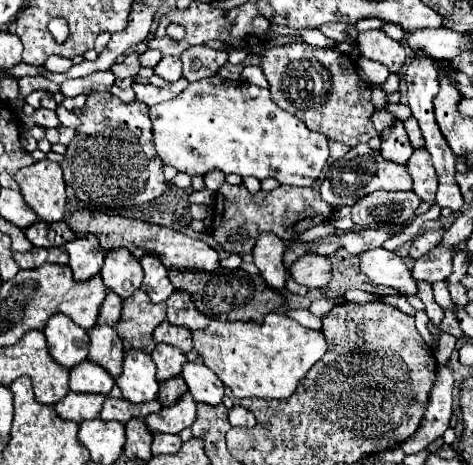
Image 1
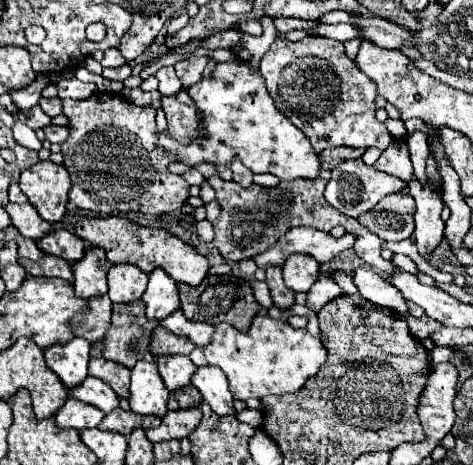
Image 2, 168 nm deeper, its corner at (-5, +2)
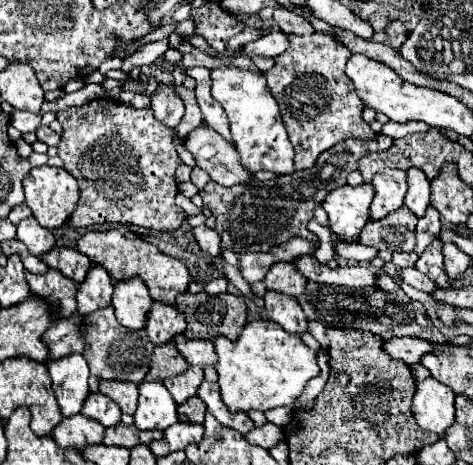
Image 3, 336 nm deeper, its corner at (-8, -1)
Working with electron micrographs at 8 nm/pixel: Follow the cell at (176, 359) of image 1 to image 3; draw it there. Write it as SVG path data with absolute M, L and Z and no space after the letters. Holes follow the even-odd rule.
M188 367L184 373L180 373L176 377L168 377L168 381L164 381L164 385L172 393L176 403L184 403L188 397L196 395L196 389L202 381L204 381L202 367Z

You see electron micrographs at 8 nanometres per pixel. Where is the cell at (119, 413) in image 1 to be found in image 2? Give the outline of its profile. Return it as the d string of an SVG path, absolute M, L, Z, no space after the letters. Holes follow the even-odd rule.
M117 408L117 410L113 410L113 414L107 414L97 428L129 436L135 428L145 428L147 430L147 428L157 428L159 424L161 424L159 418L137 418L137 414L133 414L131 410L125 412L125 410Z

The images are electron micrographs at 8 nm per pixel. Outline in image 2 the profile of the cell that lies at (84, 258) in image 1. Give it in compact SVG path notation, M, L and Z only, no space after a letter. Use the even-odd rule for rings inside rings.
M97 246L87 248L81 262L73 264L75 296L89 300L107 294L107 270L109 266L105 252Z

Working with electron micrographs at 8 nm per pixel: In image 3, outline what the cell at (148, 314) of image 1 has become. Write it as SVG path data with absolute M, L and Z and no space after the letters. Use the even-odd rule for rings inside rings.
M112 305L98 309L84 317L86 325L86 349L84 357L90 365L90 391L98 391L98 379L114 379L114 381L132 381L140 383L152 359L154 345L146 337L146 329L124 329L114 315Z

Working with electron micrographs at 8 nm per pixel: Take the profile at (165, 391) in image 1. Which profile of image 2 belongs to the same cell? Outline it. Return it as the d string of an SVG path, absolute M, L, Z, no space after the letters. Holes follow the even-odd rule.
M193 386L185 388L185 390L177 390L169 396L169 410L183 410L183 408L193 408L199 406L203 402L199 390L195 390Z

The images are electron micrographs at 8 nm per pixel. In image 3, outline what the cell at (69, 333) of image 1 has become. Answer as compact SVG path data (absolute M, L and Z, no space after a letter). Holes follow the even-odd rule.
M72 353L68 357L60 357L56 361L48 361L48 371L52 377L52 389L58 399L60 411L64 417L76 415L82 409L84 399L88 397L88 363L84 355Z

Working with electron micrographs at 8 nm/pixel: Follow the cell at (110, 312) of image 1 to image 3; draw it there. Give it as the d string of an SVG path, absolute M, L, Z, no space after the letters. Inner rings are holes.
M74 313L68 319L60 319L44 333L44 343L50 351L48 359L84 351L84 337L80 337L80 317L80 313Z

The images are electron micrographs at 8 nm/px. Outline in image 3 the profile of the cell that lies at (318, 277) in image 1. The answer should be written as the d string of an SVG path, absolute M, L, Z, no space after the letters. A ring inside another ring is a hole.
M276 263L272 265L272 269L268 271L268 277L264 279L266 289L274 289L278 293L284 295L292 295L298 297L300 293L304 293L308 279L296 269L294 263Z

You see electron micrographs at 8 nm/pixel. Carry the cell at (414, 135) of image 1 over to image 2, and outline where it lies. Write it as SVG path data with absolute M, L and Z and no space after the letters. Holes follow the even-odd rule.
M413 132L409 136L409 142L407 142L407 148L409 148L409 156L411 156L411 162L413 162L413 172L415 172L415 180L425 186L427 182L427 176L425 176L425 160L427 160L427 134L423 132Z

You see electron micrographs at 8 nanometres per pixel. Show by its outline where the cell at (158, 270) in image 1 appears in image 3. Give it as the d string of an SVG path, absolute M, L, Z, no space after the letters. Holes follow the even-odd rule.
M160 301L152 303L148 313L146 331L154 345L164 345L172 341L176 333L184 333L186 321L184 315L176 309L176 305L160 305Z

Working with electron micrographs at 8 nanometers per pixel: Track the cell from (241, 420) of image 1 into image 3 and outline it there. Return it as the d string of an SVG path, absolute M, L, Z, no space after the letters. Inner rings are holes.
M266 421L266 423L260 425L260 427L254 427L254 429L246 435L248 441L252 441L252 443L264 447L264 449L274 447L278 441L282 441L282 437L284 437L282 427L270 423L270 421Z

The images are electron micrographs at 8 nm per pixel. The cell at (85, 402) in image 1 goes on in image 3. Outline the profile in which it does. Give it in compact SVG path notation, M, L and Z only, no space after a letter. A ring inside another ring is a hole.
M78 413L76 417L64 417L54 427L52 437L60 447L84 449L86 445L102 441L104 425L100 425L98 421L92 421L90 417L84 417L82 413Z

